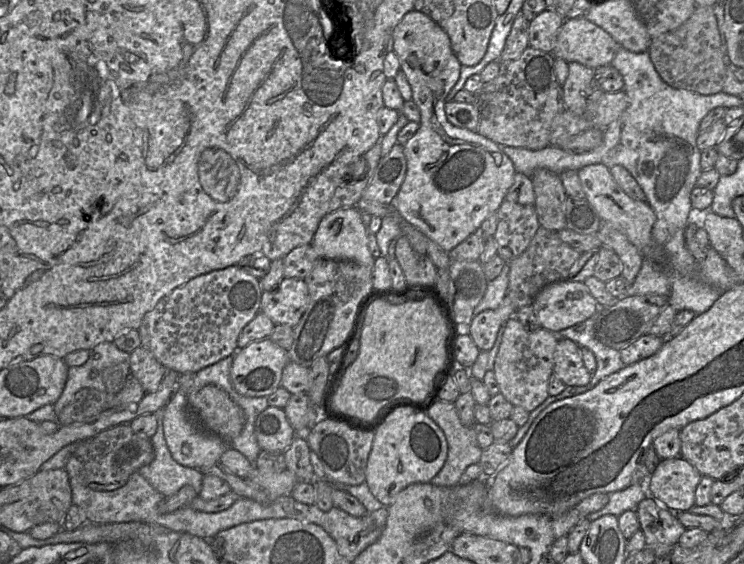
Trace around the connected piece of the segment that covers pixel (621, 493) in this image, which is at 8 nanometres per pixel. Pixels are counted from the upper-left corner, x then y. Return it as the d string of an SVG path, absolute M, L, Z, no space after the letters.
M648 474L639 484L631 484L622 490L607 493L608 503L602 509L590 513L586 518L592 522L607 514L618 517L627 510L635 510L640 501L646 497L652 497L649 493L650 477L651 474Z

